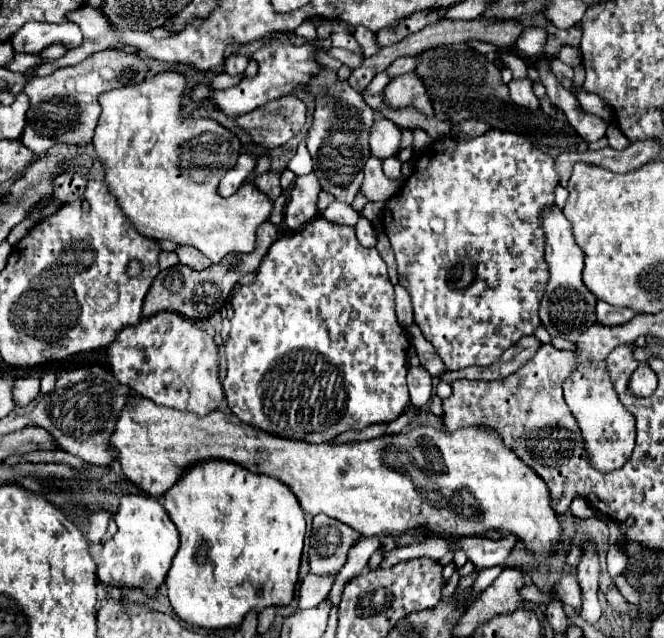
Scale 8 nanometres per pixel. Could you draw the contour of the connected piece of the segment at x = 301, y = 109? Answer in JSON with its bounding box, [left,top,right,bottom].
[236,96,306,150]

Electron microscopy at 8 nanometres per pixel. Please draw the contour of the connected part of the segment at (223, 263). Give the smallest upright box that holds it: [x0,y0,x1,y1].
[142,222,278,320]

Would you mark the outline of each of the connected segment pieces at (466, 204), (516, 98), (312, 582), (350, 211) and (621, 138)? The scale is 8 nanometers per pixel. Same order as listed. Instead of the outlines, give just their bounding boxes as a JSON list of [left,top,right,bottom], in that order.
[[384,130,560,370],[508,78,539,110],[298,574,334,610],[322,202,360,226],[606,122,630,150]]

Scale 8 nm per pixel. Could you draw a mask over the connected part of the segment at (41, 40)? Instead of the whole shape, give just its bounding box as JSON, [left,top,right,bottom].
[10,24,82,52]

